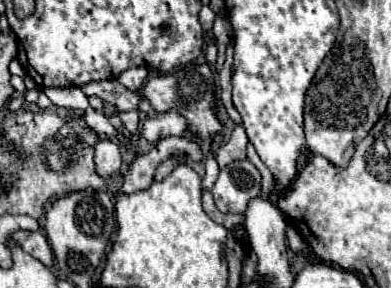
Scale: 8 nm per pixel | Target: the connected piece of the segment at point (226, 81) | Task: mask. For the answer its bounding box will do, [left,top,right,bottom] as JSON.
[220,43,240,123]

